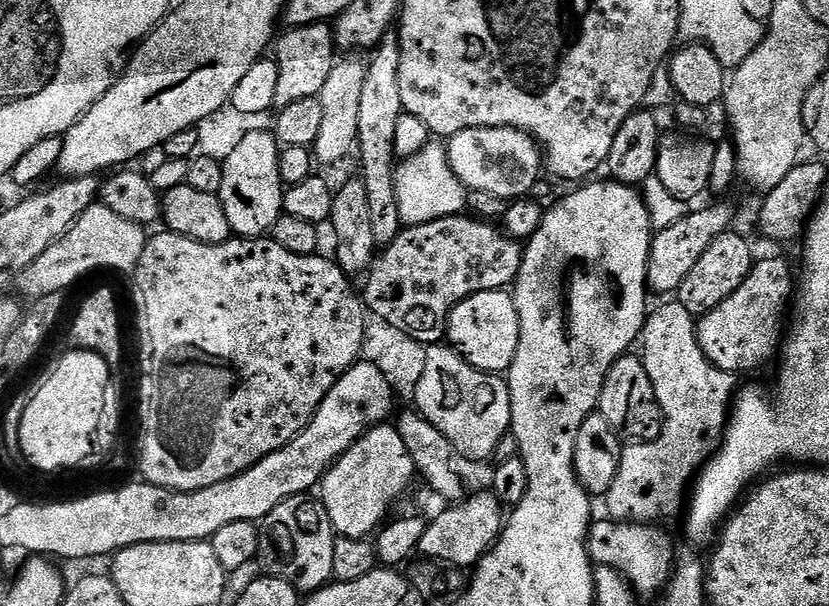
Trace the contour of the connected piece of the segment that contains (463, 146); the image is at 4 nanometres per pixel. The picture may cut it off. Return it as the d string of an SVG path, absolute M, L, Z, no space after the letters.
M471 128L462 130L458 134L447 137L446 147L450 170L458 174L465 189L476 192L485 192L488 196L497 196L503 202L511 202L529 195L528 192L542 176L542 149L528 133L517 128Z

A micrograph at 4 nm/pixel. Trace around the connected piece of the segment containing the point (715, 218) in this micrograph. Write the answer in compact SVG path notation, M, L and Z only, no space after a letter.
M712 204L701 212L689 211L674 226L659 229L652 237L652 249L648 255L648 282L647 285L653 293L672 292L679 293L682 282L686 282L686 274L694 270L698 258L706 254L706 246L718 238L718 234L729 231L732 224L732 208L728 204Z

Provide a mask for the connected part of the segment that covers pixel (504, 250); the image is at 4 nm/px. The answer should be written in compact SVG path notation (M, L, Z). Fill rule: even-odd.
M468 214L438 218L434 222L401 228L398 238L391 240L373 259L363 277L362 300L367 311L405 331L419 343L427 346L439 345L445 339L444 327L455 304L479 292L498 292L516 283L524 248L521 241L512 239L497 225L496 228L492 224L483 224L480 220L471 220Z

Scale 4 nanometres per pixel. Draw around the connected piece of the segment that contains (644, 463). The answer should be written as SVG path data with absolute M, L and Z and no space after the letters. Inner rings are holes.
M672 300L672 302L668 302L658 309L655 307L649 313L648 319L645 321L640 339L640 347L642 346L642 350L640 350L640 357L643 364L646 366L646 372L650 377L650 382L652 382L654 385L655 397L658 398L660 413L663 414L663 430L661 430L659 437L654 441L632 442L623 447L620 455L618 475L616 478L614 478L612 487L604 497L604 503L606 503L606 506L610 512L608 513L609 517L615 521L627 522L630 524L650 524L653 522L660 522L660 519L668 518L674 515L679 508L681 511L684 504L682 492L684 491L685 493L687 491L689 484L693 481L693 478L697 475L697 472L704 466L704 464L708 462L708 460L712 458L723 439L724 430L727 427L727 421L731 411L731 405L738 390L738 383L736 384L737 377L733 373L718 370L717 367L714 367L713 364L709 362L704 353L702 353L700 343L697 340L696 326L696 318L692 316L684 306L682 306L679 300Z

